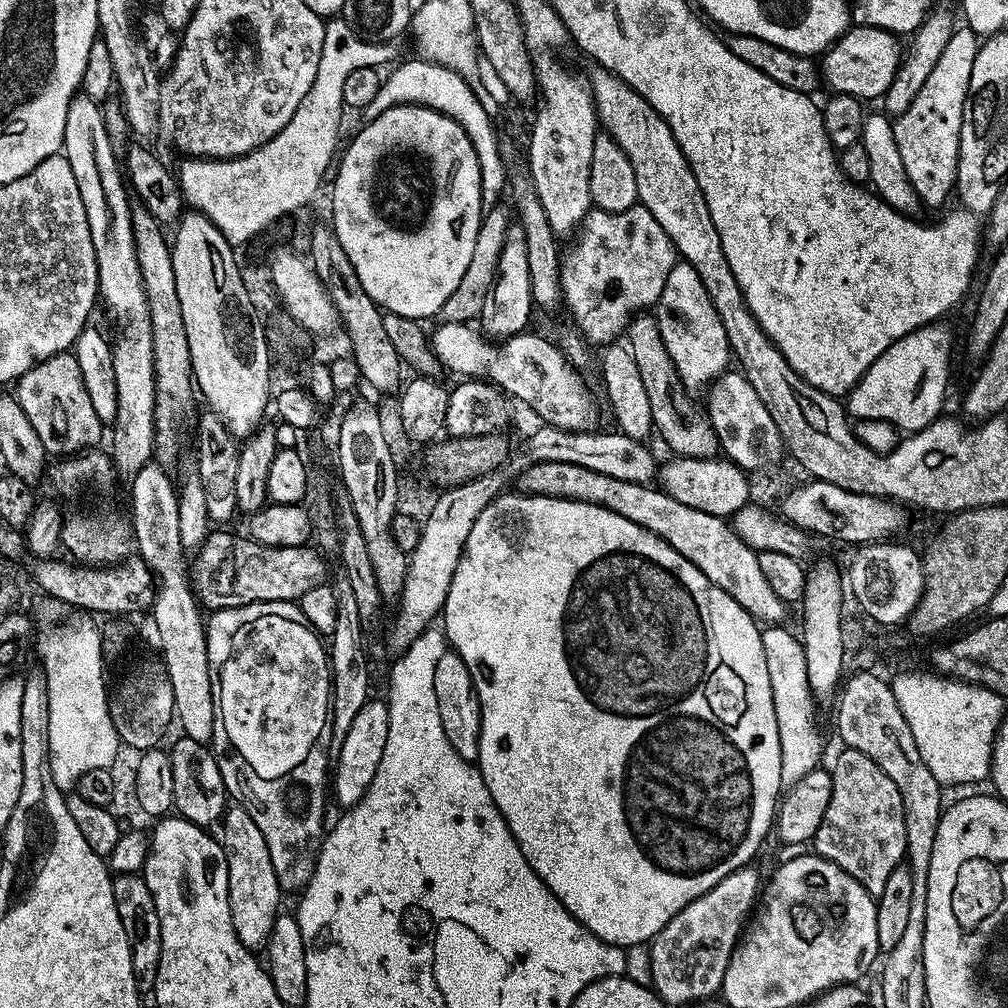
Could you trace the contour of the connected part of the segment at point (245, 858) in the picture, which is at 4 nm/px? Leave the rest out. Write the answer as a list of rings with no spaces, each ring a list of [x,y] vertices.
[[[239,806],[229,807],[225,811],[222,817],[223,824],[224,836],[222,835],[222,843],[224,853],[228,856],[230,918],[234,922],[234,930],[238,934],[242,946],[253,950],[267,949],[268,939],[274,930],[276,917],[281,915],[282,912],[282,908],[280,908],[282,893],[278,882],[278,874],[274,874],[274,862],[270,862],[270,850],[266,847],[266,838],[262,838],[262,830],[258,830],[258,826],[254,823],[254,818],[250,818],[250,814],[246,809]]]

